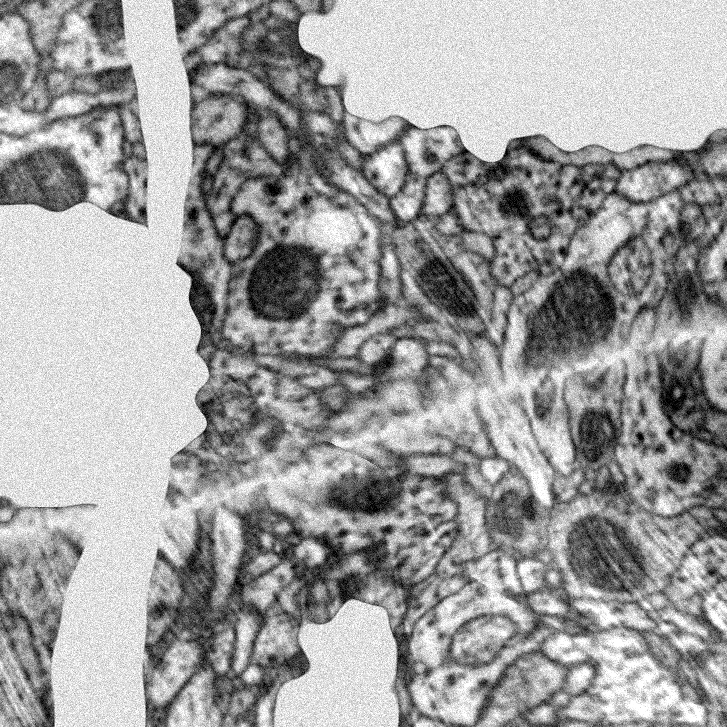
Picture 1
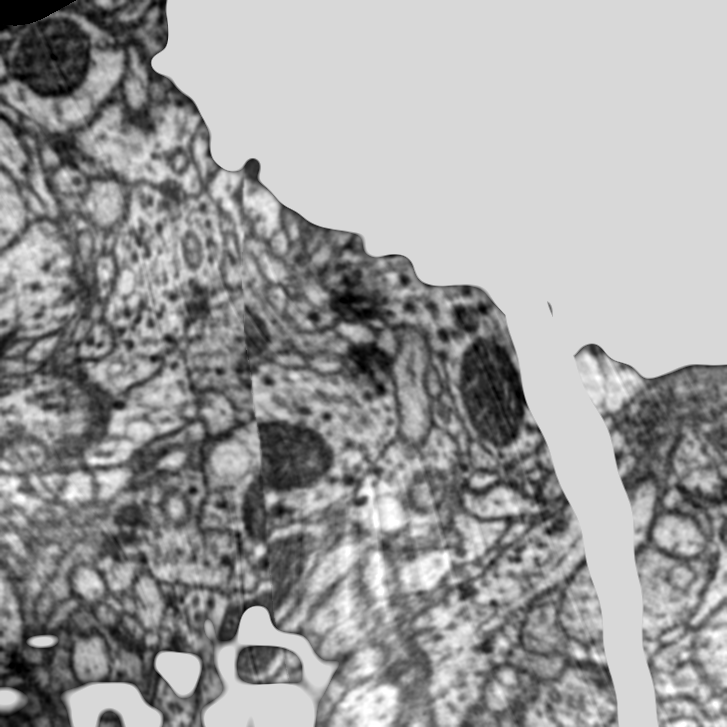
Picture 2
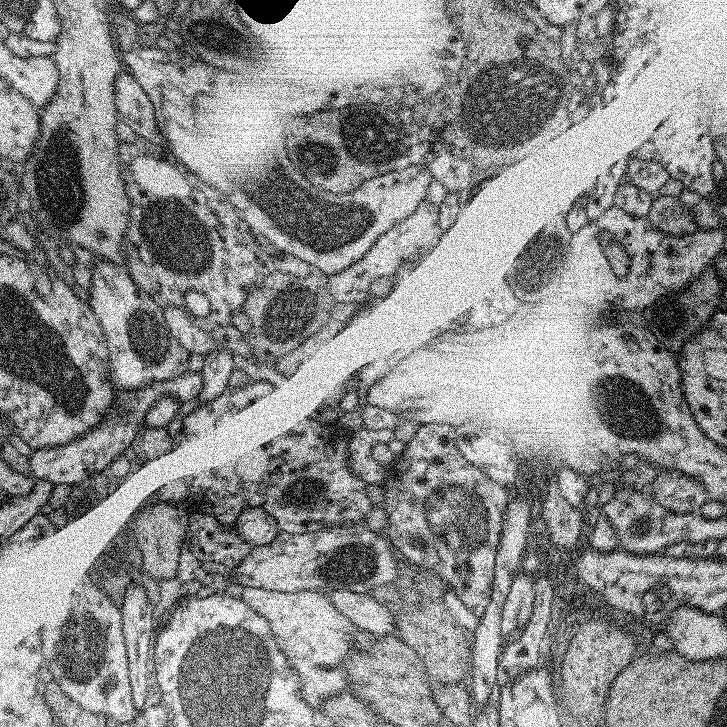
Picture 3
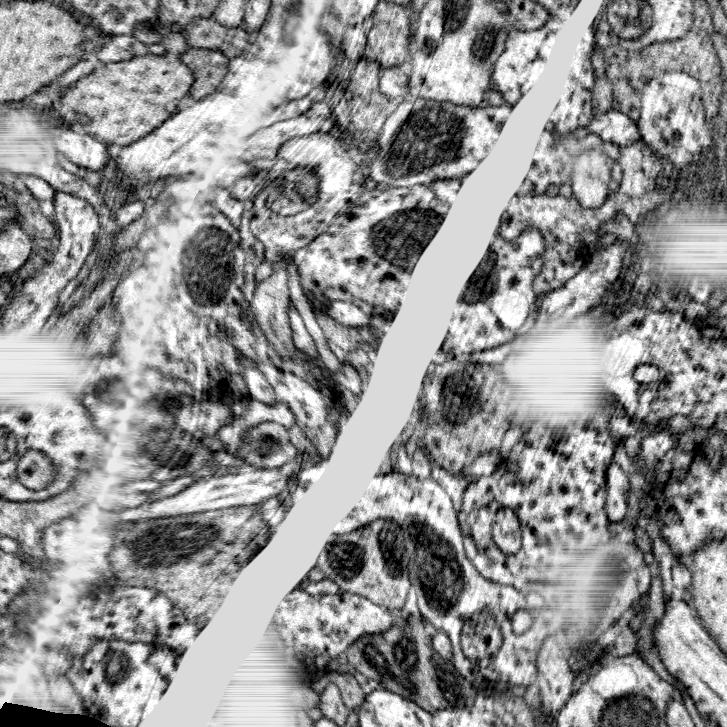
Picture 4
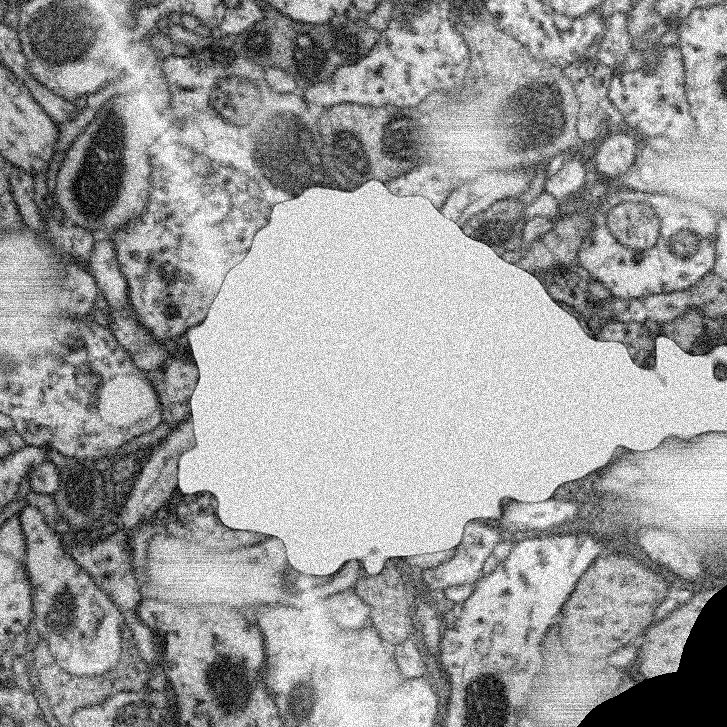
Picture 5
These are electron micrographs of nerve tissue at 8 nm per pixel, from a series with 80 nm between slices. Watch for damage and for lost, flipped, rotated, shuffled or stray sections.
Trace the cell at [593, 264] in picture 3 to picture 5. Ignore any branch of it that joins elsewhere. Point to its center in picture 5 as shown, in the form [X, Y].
[686, 253]

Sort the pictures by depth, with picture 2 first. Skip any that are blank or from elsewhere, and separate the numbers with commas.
2, 4, 5, 1, 3

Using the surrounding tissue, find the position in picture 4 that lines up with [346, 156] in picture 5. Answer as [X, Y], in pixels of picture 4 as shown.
[395, 560]

